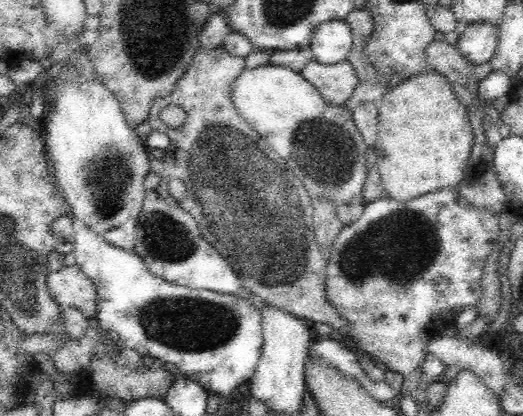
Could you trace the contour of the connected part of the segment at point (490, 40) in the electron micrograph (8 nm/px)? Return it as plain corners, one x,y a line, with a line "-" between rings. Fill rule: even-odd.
483,21
468,24
459,35
457,47
462,57
471,65
489,61
496,51
499,40
499,24
484,23

